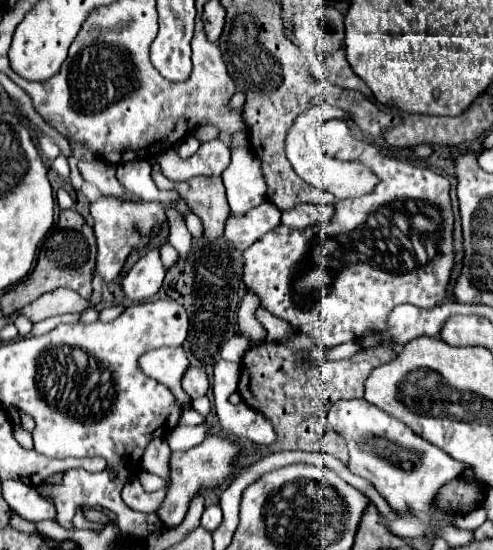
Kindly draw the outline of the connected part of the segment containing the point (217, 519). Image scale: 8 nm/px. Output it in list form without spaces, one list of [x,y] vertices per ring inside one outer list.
[[[209,505],[209,507],[205,507],[203,517],[201,517],[201,525],[203,525],[205,529],[213,531],[213,529],[217,529],[219,523],[221,523],[221,509],[219,509],[219,505]]]

